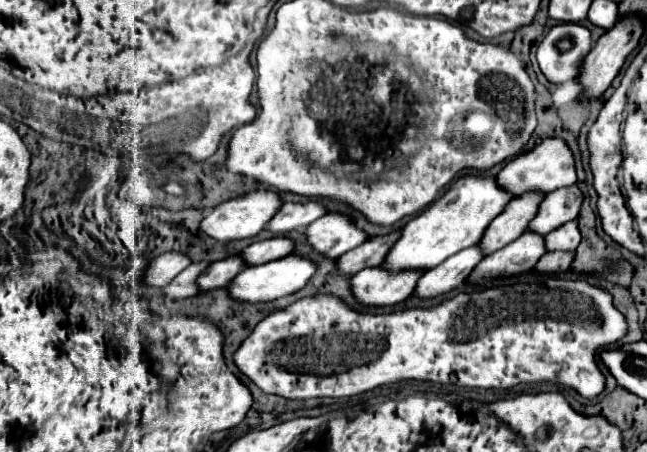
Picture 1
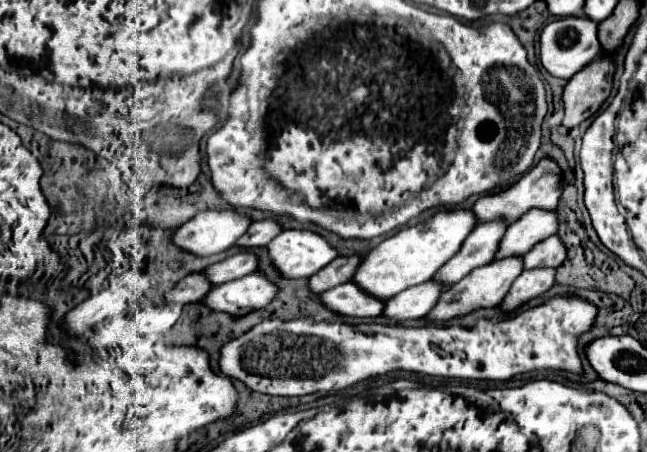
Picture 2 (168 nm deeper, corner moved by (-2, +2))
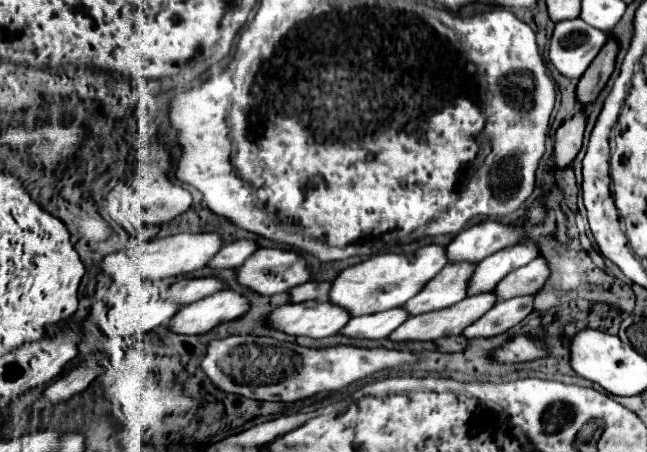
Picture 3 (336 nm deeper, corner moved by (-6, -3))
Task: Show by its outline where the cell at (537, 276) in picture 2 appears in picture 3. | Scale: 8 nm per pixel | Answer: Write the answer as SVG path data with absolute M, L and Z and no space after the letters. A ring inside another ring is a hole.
M521 296L515 300L497 302L487 314L483 314L483 318L467 326L463 330L463 336L473 340L473 338L491 338L503 334L515 324L519 324L531 312L533 312L533 296Z

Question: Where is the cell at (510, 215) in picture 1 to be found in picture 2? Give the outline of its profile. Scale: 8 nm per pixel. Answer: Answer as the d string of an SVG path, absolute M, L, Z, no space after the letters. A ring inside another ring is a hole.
M493 219L479 223L475 231L467 237L463 247L451 257L437 273L435 279L439 279L443 285L453 285L465 275L469 275L475 267L487 265L495 259L495 253L499 251L499 243L507 231L505 219Z

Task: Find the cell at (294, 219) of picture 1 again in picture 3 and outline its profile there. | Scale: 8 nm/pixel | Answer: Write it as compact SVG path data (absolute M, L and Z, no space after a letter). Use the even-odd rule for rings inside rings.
M237 240L231 244L225 244L209 262L207 266L213 270L225 270L225 268L237 268L251 256L251 252L257 250L257 244L251 240Z

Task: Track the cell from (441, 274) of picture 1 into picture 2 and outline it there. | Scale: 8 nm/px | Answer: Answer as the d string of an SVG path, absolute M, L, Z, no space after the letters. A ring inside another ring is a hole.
M429 279L427 283L409 287L405 291L401 291L399 295L395 295L395 299L389 299L385 303L383 315L395 319L395 321L407 321L407 319L417 319L427 315L439 301L441 293L445 291L445 285Z

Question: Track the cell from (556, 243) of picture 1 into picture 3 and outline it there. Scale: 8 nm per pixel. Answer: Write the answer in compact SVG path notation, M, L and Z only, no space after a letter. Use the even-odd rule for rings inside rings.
M537 256L533 262L529 262L527 266L521 266L513 272L509 272L509 276L505 276L497 288L495 288L495 296L497 302L503 300L511 300L517 296L527 296L527 294L535 294L543 288L545 280L547 280L549 272L547 272L547 264L541 256Z

